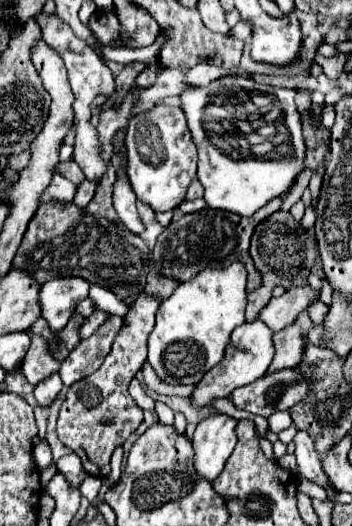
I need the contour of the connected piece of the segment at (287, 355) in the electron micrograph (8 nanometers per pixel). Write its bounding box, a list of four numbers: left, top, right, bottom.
[267,312,313,374]

